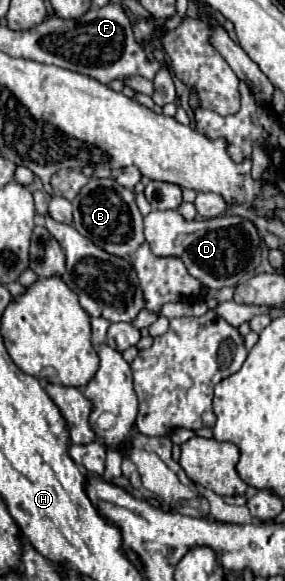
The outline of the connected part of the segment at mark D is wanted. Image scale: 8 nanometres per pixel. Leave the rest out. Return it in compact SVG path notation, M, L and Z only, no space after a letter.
M152 210L144 216L144 236L156 256L180 258L196 280L208 288L236 286L252 278L262 262L264 240L252 220L236 214L222 214L210 220L186 220L176 210Z

